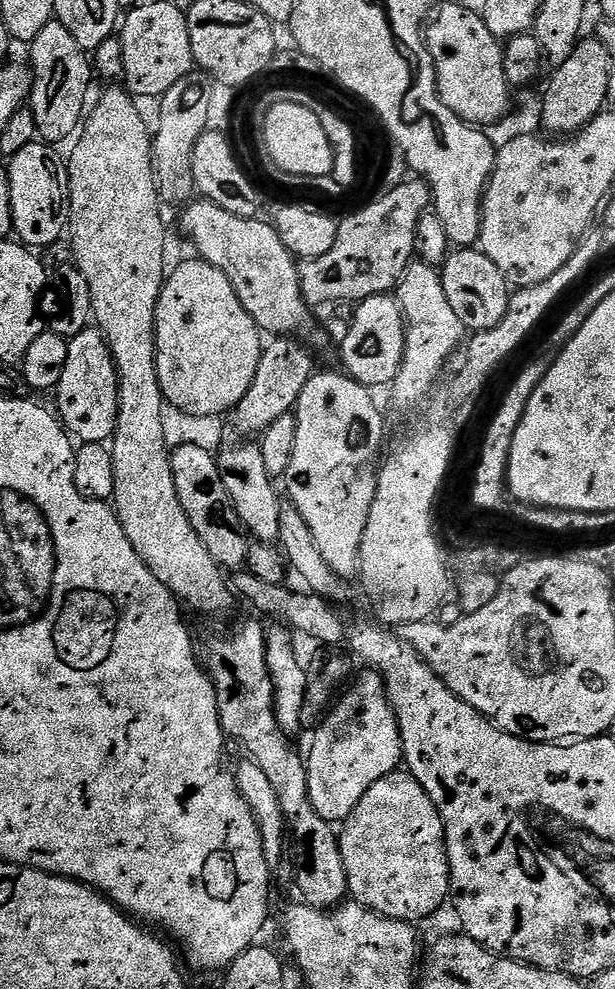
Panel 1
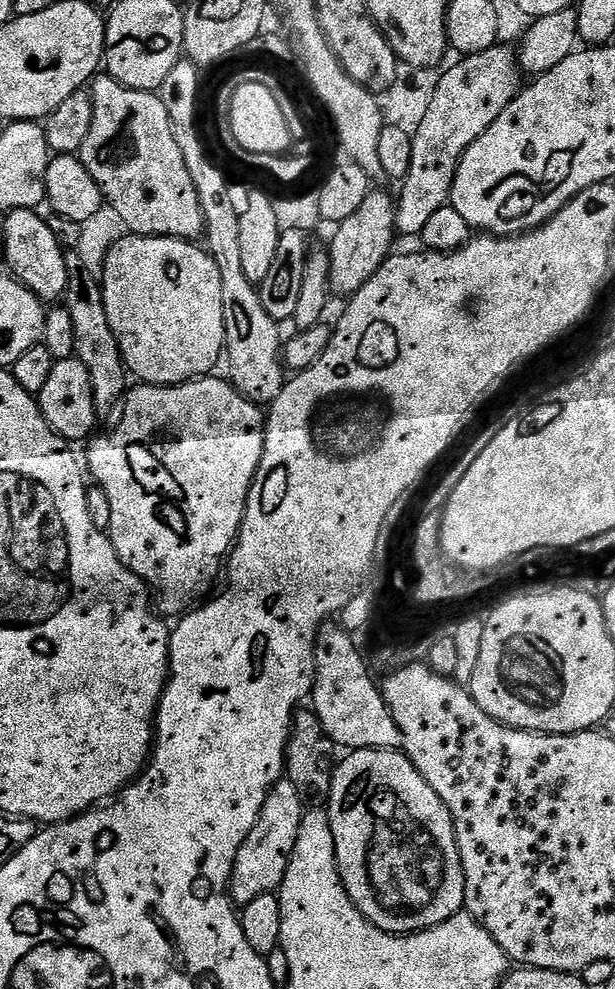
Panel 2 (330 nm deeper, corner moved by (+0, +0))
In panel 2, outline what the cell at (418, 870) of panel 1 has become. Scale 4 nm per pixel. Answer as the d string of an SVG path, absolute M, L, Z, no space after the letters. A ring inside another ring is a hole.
M357 748L349 751L344 761L335 765L332 774L332 789L326 803L326 811L330 818L330 830L334 834L334 846L336 847L336 865L340 871L340 877L344 888L350 894L354 906L364 915L371 924L378 926L384 932L393 934L411 934L413 932L426 932L429 928L446 922L455 912L464 908L464 871L462 870L462 858L456 841L456 831L450 810L446 810L446 802L434 794L434 786L418 774L403 751L391 748Z

